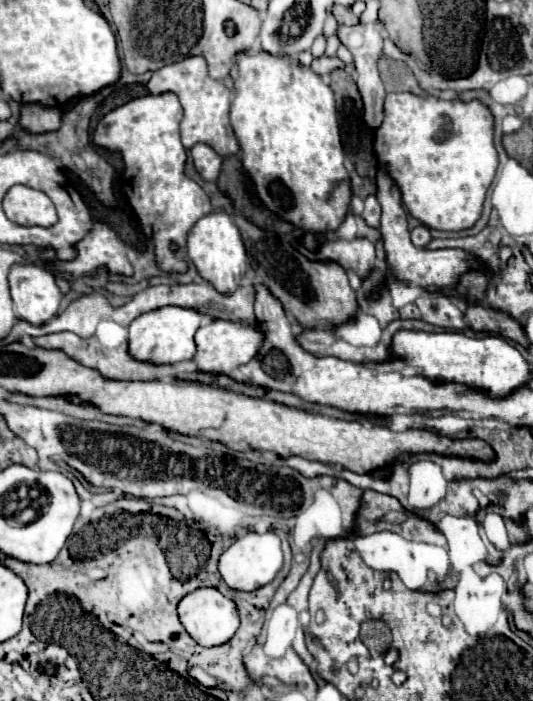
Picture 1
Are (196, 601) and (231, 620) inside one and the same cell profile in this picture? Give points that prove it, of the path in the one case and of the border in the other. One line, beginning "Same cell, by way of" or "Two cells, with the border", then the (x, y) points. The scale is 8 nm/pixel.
Same cell, by way of (212, 615)

